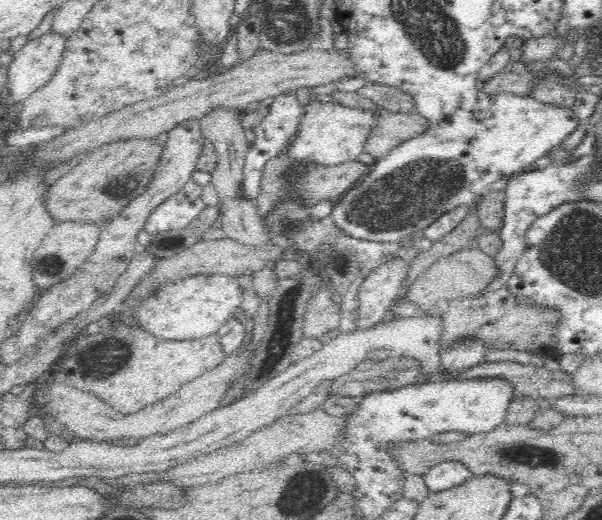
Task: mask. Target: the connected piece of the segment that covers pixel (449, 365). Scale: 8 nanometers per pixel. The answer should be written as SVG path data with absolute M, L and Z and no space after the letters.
M461 341L447 349L444 353L440 353L442 371L452 375L463 374L470 368L477 366L483 362L486 349L482 347L482 343L474 341Z

